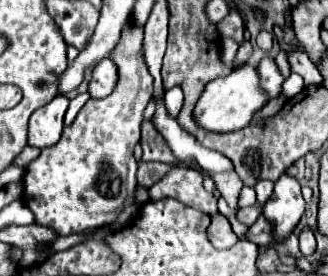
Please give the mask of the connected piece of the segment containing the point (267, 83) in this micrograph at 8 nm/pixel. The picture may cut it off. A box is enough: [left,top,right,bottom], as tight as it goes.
[257,57,283,97]

